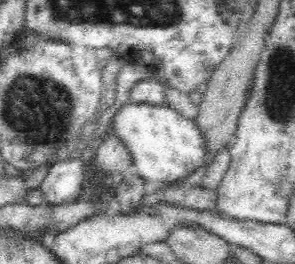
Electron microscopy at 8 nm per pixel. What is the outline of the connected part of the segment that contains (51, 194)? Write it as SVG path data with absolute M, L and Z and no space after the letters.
M82 158L57 161L41 184L41 194L48 205L75 201L85 180Z

